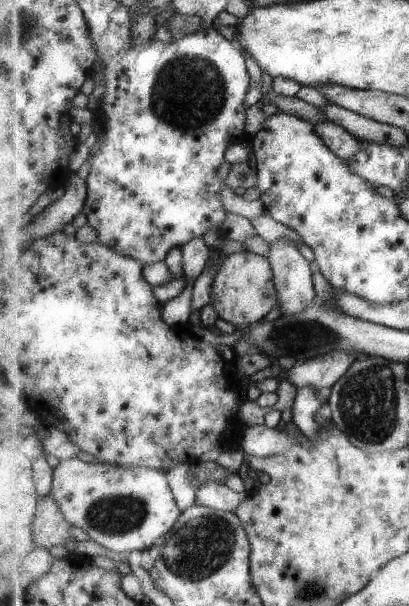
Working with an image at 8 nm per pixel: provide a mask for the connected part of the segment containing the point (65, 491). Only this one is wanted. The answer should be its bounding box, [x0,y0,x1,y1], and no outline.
[51,457,184,552]

